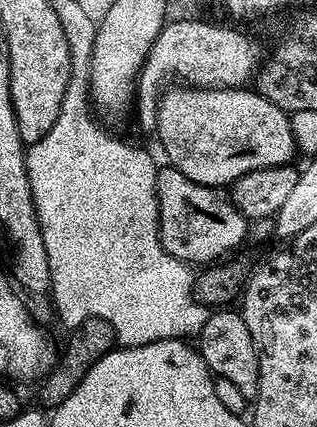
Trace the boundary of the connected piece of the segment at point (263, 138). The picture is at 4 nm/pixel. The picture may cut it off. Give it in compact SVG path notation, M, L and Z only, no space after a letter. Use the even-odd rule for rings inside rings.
M174 85L157 102L157 139L165 150L168 166L204 187L224 188L239 177L264 167L284 167L298 154L290 116L267 101L256 89L239 87L190 87Z

